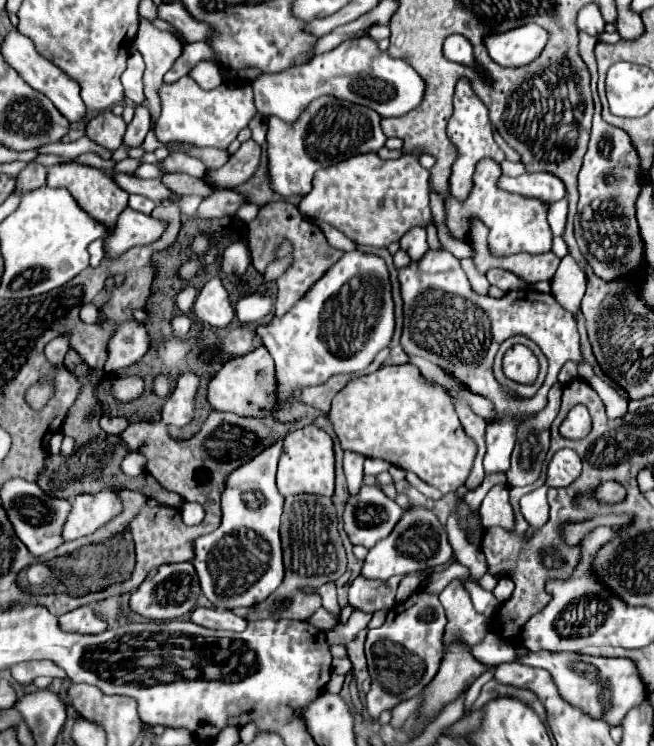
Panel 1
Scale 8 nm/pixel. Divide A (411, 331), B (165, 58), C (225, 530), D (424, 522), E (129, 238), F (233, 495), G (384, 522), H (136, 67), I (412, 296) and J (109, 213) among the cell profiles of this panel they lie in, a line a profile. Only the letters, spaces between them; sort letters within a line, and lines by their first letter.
A I
B
C F
D
E
G
H
J

